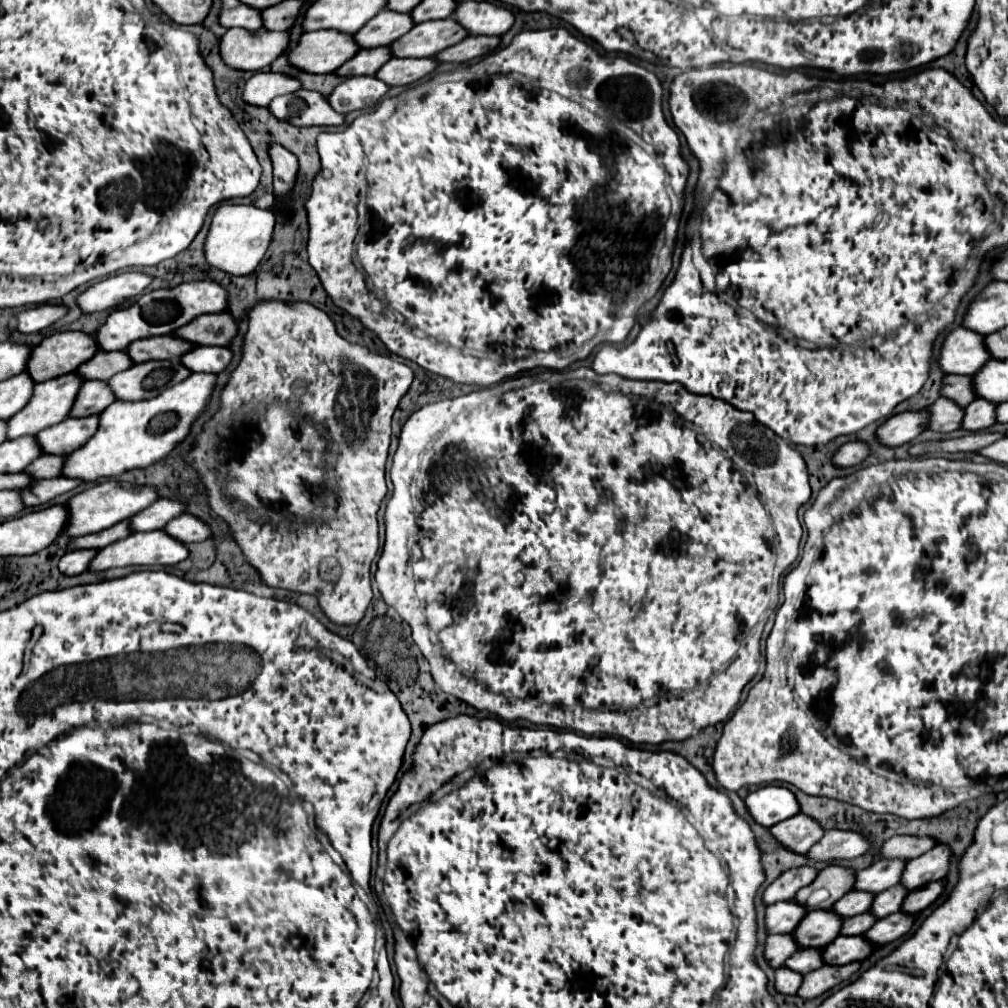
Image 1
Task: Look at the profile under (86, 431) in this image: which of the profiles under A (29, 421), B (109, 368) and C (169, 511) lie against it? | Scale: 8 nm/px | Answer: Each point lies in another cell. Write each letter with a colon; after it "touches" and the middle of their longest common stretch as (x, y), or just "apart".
A: touches (52, 426)
B: apart
C: apart

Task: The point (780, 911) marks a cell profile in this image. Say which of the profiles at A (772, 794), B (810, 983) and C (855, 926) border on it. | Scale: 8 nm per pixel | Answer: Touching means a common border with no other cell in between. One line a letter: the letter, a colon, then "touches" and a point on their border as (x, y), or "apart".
A: apart
B: apart
C: apart

